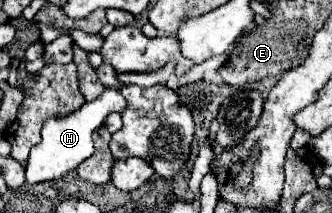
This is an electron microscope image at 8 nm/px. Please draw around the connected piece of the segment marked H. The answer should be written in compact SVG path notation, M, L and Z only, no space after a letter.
M106 89L98 99L84 103L78 111L66 115L66 117L48 117L48 121L42 127L42 141L32 147L28 163L26 163L26 183L42 183L42 181L52 181L60 179L70 171L76 171L82 161L86 161L94 153L92 145L92 131L98 129L106 115L112 111L122 111L124 109L124 97L116 89Z

